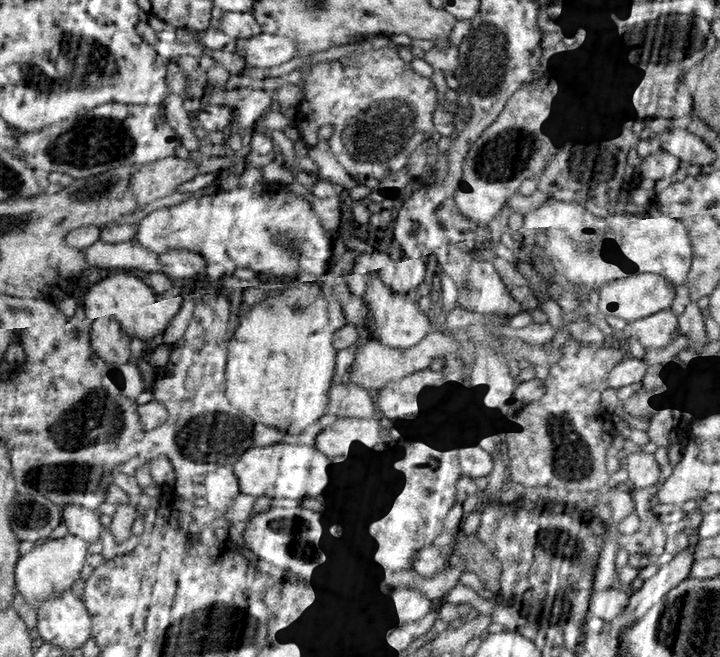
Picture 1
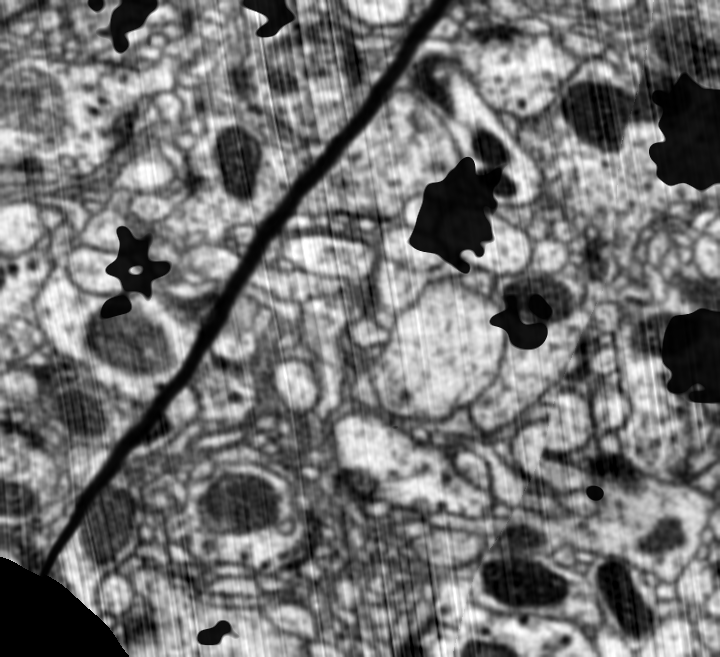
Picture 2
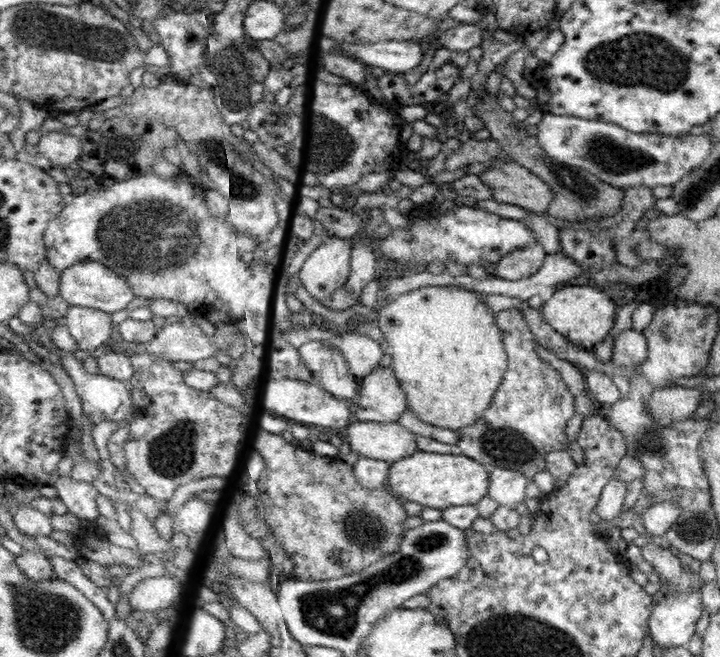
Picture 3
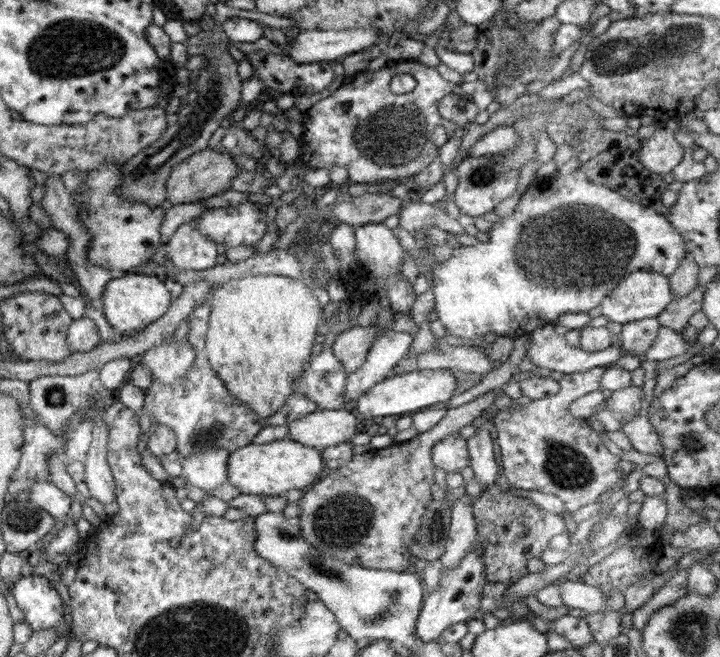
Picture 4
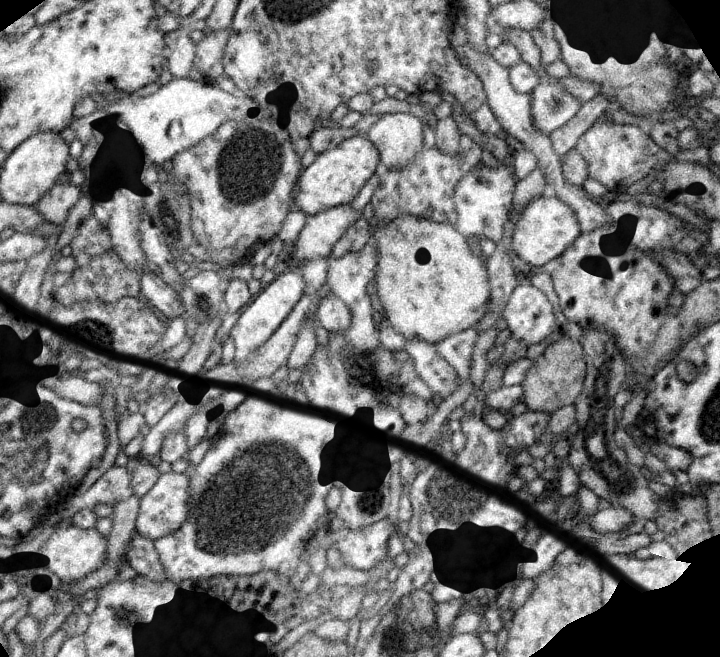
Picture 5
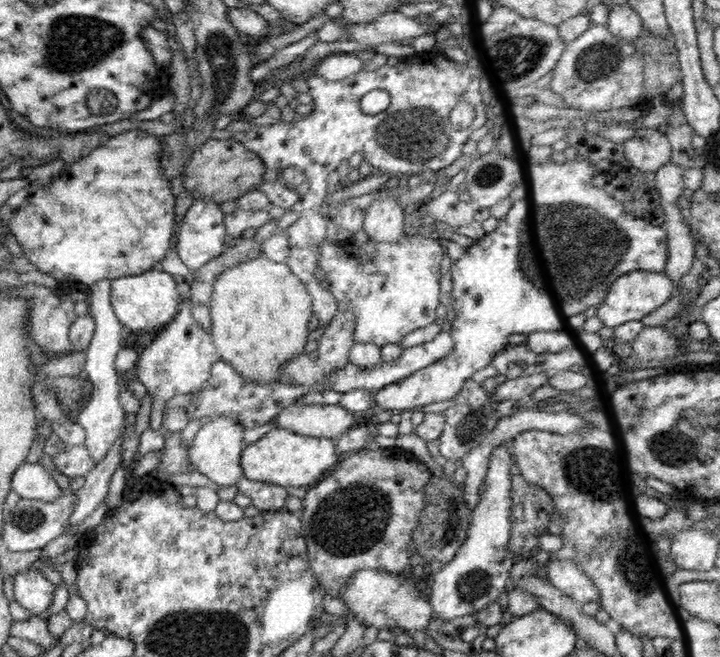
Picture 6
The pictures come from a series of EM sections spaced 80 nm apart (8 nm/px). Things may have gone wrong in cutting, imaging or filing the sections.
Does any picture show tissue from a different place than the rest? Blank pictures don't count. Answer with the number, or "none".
none

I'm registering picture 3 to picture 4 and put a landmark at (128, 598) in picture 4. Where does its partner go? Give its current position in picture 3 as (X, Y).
(587, 610)

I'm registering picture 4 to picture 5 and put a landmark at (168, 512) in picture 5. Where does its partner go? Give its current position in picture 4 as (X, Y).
(641, 288)

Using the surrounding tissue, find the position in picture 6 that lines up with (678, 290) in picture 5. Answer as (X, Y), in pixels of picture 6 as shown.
(68, 174)

